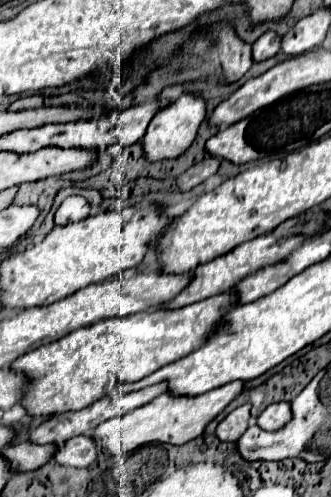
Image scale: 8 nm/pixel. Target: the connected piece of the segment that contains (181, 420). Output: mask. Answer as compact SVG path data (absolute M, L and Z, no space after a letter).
M236 380L234 384L224 384L222 388L214 388L206 394L198 396L174 396L172 392L166 392L158 398L154 398L150 404L140 406L124 416L116 416L106 420L94 430L94 436L100 438L104 454L110 456L125 456L140 444L148 442L166 442L166 444L184 444L188 440L198 438L204 428L214 420L242 390L246 382Z

